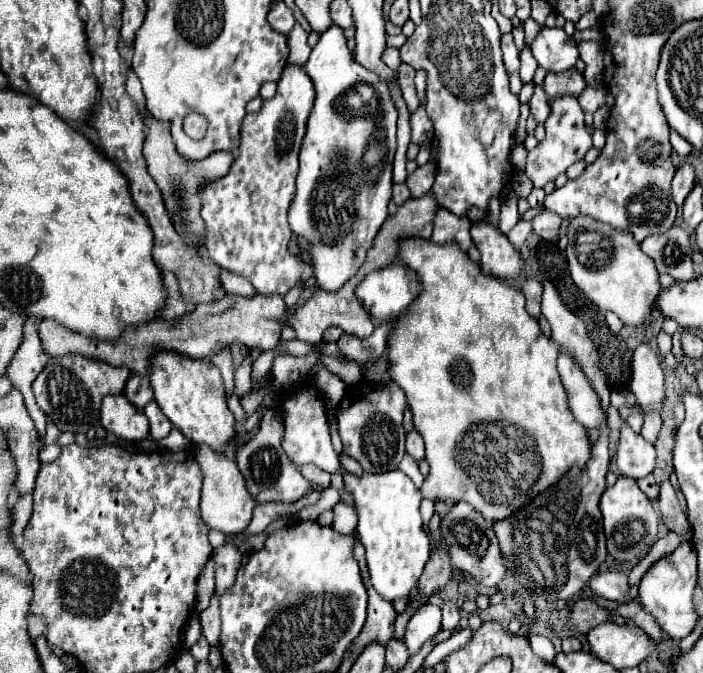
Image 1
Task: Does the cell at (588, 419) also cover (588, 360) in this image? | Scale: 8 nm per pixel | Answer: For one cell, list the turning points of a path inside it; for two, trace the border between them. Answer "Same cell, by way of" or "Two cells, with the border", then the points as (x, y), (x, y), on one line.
Two cells, with the border (563, 353), (572, 357), (572, 360), (575, 360), (585, 372), (592, 388), (599, 396), (605, 419)

